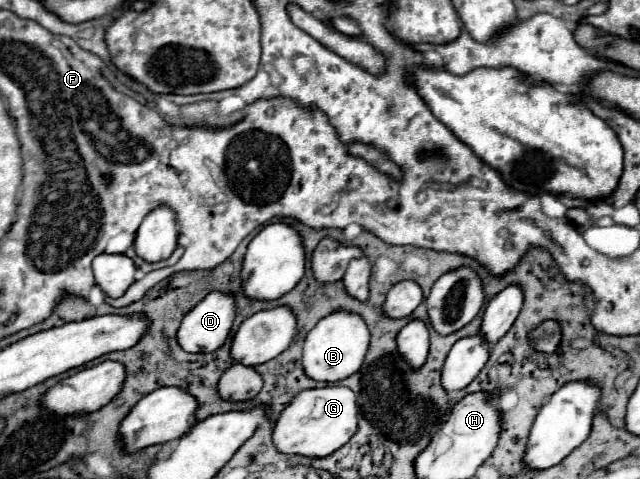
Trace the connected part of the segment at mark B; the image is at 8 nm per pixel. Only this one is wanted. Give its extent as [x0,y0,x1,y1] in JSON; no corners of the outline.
[303,309,371,383]

